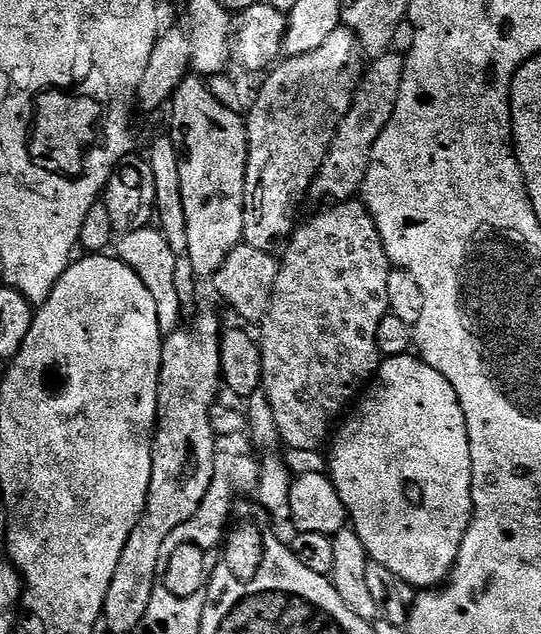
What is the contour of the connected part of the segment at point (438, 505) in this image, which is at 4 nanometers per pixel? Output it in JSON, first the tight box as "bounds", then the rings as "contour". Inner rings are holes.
{"bounds":[327,352,473,592],"contour":[[[408,352],[403,355],[386,357],[382,361],[381,367],[373,375],[373,381],[368,387],[367,393],[356,403],[356,406],[352,413],[344,419],[346,422],[340,423],[341,431],[339,431],[339,426],[336,433],[332,435],[331,445],[327,450],[327,473],[329,479],[335,484],[335,492],[339,492],[339,500],[343,500],[351,528],[357,533],[359,540],[363,540],[370,559],[378,562],[383,568],[387,568],[387,572],[391,572],[398,582],[406,587],[418,586],[416,589],[421,592],[440,587],[448,579],[453,565],[457,562],[459,548],[463,544],[463,536],[473,519],[473,461],[471,460],[471,444],[467,436],[467,420],[463,416],[459,396],[455,396],[455,388],[449,383],[447,376],[435,372],[435,368],[431,368],[431,364],[424,362],[420,356],[414,356]]]}

